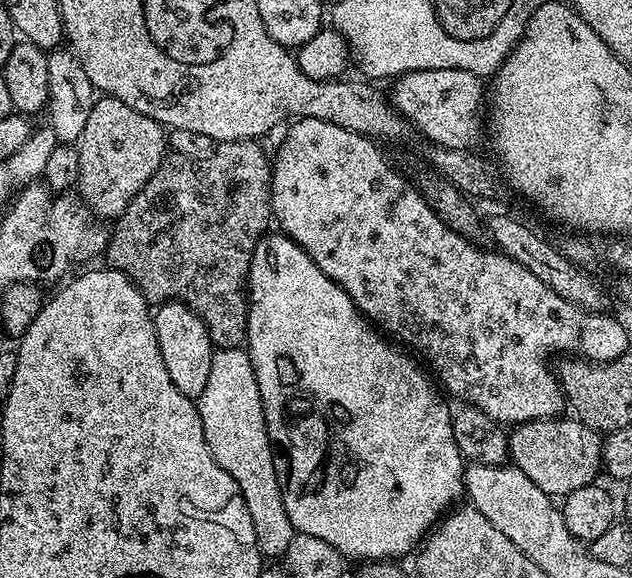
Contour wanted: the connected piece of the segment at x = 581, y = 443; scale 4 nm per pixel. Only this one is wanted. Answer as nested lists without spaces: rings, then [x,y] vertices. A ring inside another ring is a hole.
[[[575,417],[565,418],[519,423],[508,432],[512,466],[527,473],[527,477],[531,477],[531,481],[535,481],[535,485],[539,485],[539,489],[543,489],[543,493],[550,497],[564,497],[575,489],[583,489],[598,478],[597,471],[599,475],[603,467],[602,436]]]

